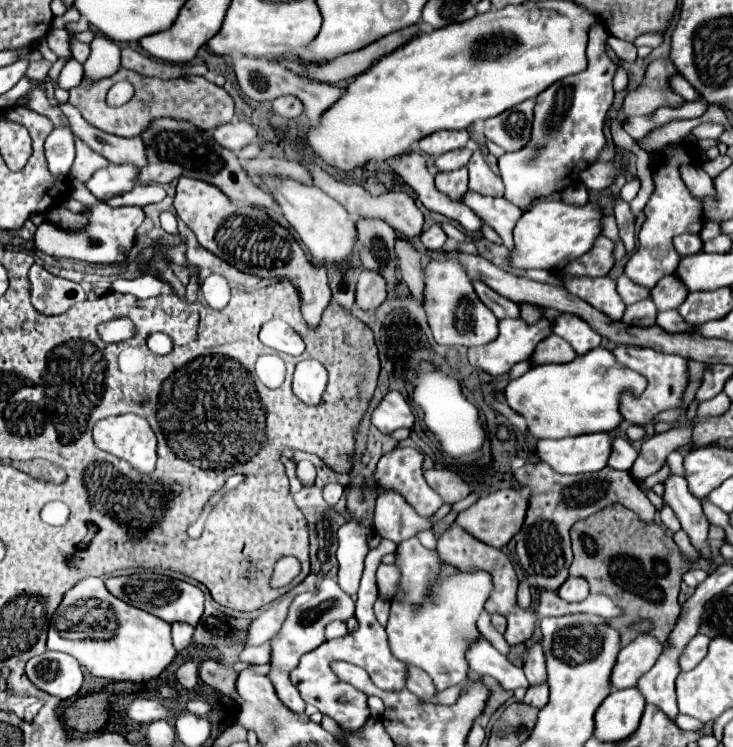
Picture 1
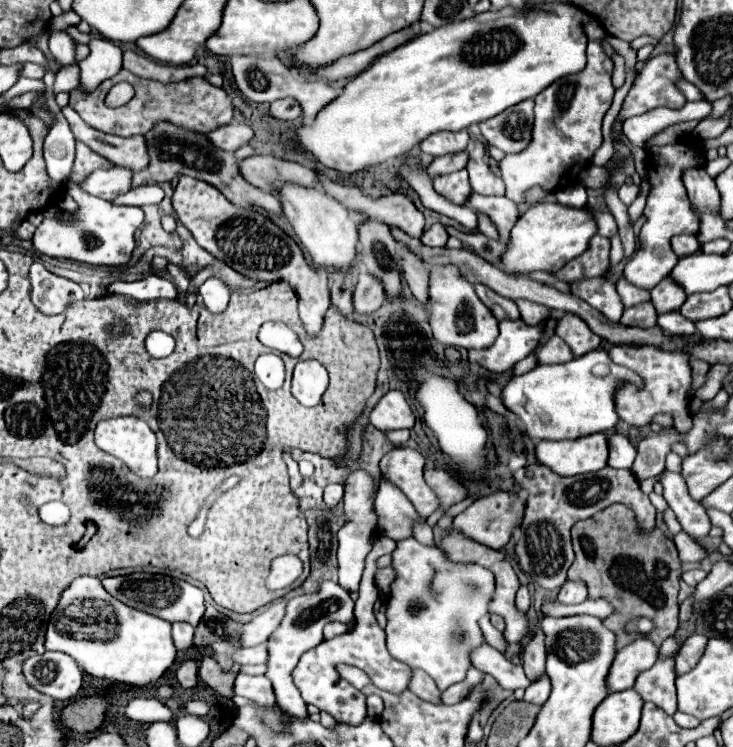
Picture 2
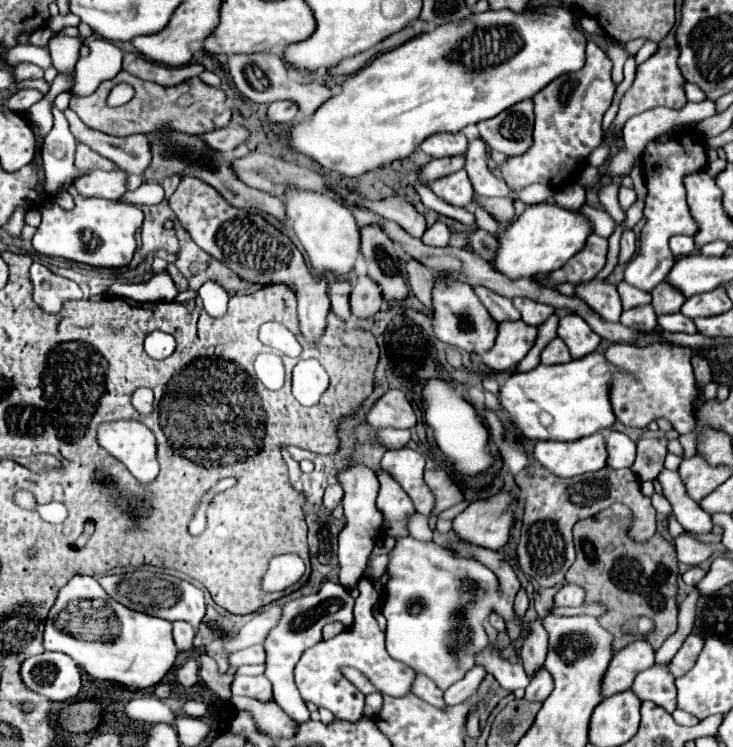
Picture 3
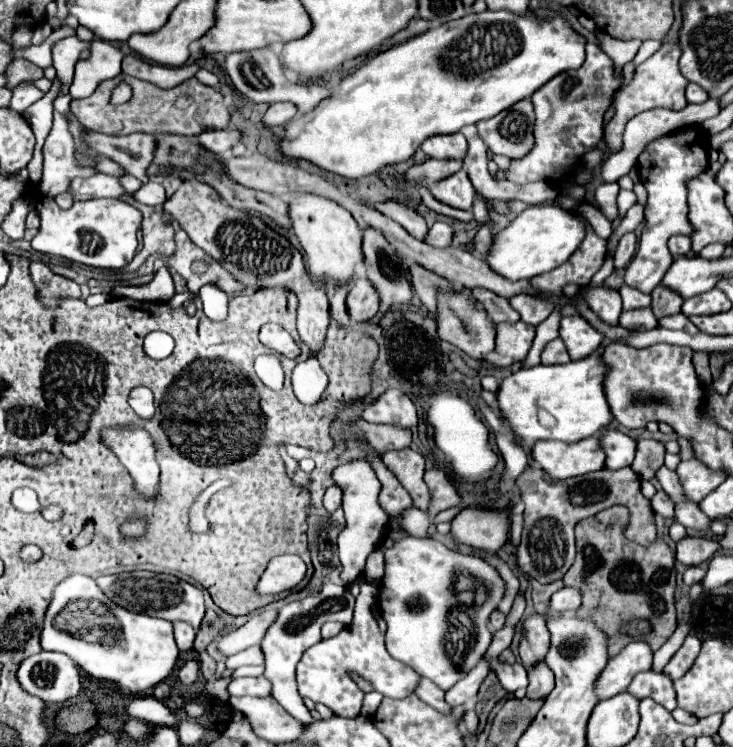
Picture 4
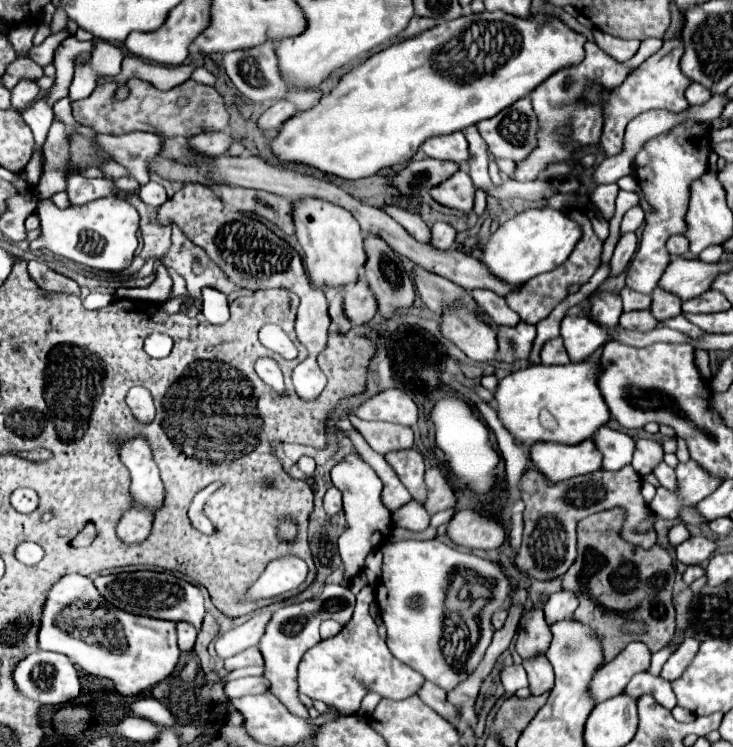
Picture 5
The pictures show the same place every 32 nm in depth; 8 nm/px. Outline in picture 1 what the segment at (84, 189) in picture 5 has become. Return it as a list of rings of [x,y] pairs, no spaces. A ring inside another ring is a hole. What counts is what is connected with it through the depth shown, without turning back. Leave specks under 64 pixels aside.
[[[108,164],[106,168],[94,172],[86,186],[96,198],[114,198],[130,192],[138,184],[138,172],[140,168],[134,164]]]

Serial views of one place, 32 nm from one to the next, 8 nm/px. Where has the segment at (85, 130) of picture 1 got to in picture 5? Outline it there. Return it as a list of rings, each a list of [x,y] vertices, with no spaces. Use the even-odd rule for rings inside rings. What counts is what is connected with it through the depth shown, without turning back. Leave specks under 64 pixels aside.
[[[130,132],[124,136],[96,134],[96,146],[112,160],[122,164],[140,184],[150,182],[148,164],[160,152],[160,138],[148,132]]]

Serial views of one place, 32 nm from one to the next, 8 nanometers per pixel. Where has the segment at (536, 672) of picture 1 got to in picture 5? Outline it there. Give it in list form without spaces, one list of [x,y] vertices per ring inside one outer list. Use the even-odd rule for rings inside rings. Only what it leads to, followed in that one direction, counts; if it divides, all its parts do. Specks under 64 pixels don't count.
[[[532,608],[530,614],[524,614],[520,620],[520,632],[516,640],[516,652],[522,660],[536,658],[538,654],[546,654],[552,634],[548,632],[548,624],[544,620],[544,612],[540,608]]]

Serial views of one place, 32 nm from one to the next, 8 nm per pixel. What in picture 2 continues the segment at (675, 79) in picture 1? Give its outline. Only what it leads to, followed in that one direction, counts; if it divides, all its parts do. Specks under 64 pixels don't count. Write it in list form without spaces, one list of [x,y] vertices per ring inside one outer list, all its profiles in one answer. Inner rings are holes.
[[[680,78],[680,82],[678,82],[678,90],[686,96],[686,100],[702,100],[704,96],[700,94],[700,90],[694,86],[694,84],[690,84],[690,82],[686,82],[684,78]]]

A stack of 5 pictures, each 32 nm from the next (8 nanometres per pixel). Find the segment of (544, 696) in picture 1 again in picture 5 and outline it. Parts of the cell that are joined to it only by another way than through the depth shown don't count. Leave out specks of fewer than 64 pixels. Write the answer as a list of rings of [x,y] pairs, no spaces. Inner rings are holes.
[[[546,656],[526,660],[524,668],[528,672],[528,682],[530,682],[528,688],[530,688],[532,696],[540,696],[554,688],[554,672],[552,672],[552,666],[548,664]]]

